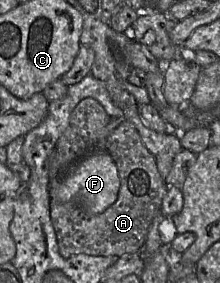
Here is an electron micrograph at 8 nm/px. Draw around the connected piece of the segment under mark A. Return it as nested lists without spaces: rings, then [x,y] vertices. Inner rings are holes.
[[[84,98],[72,111],[68,126],[50,157],[49,182],[52,177],[62,177],[86,155],[102,150],[112,156],[120,178],[117,200],[100,214],[91,214],[77,203],[50,199],[50,216],[63,258],[77,254],[124,256],[138,252],[146,241],[154,217],[161,212],[168,185],[158,171],[155,157],[130,121],[123,120],[116,126],[117,121],[108,115],[96,99]]]

